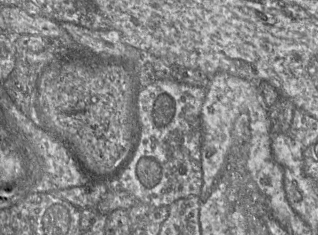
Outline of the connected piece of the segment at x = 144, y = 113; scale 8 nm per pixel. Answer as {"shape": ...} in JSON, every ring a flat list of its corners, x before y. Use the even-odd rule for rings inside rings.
{"shape":[[172,78,157,79,141,89,136,98,138,123,137,148,135,155,119,178,115,188,132,194,137,201,152,208,169,206,176,200,188,196,199,196,203,184,201,165,201,108,206,88,180,83]]}

